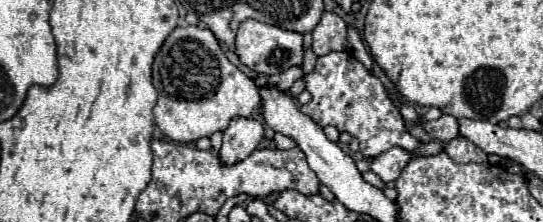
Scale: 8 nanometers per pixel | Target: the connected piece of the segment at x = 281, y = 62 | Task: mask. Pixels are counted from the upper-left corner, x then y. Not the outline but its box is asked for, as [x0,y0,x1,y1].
[235,20,303,74]

